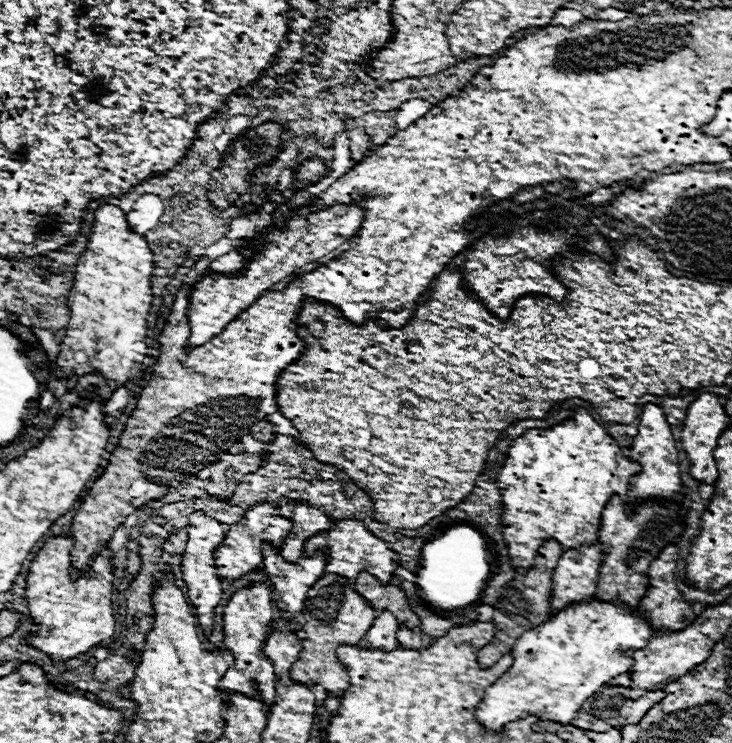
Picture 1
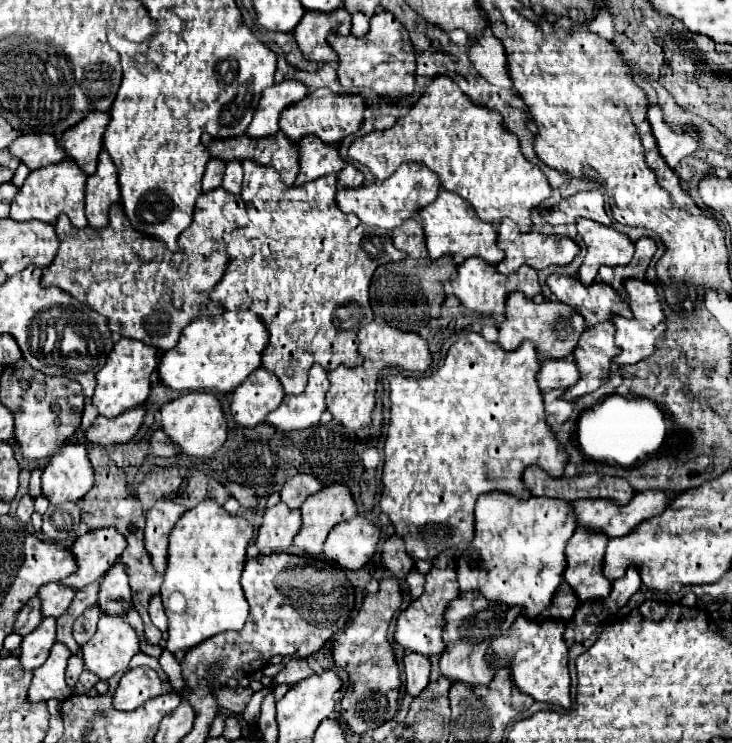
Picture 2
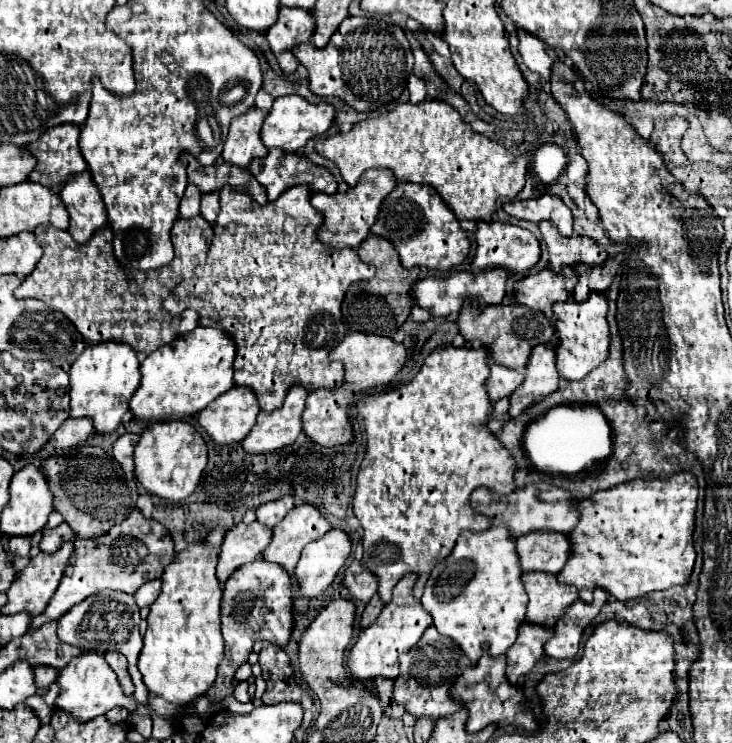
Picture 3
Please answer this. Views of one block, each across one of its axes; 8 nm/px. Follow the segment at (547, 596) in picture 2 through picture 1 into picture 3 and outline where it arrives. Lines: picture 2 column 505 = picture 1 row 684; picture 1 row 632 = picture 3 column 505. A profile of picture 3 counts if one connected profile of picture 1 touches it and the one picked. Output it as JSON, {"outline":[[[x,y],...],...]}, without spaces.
{"outline":[[[498,524],[484,532],[462,530],[452,554],[432,570],[422,604],[432,614],[438,632],[458,642],[470,660],[482,656],[484,644],[490,644],[488,654],[504,654],[516,642],[528,604],[516,542],[508,526]]]}

